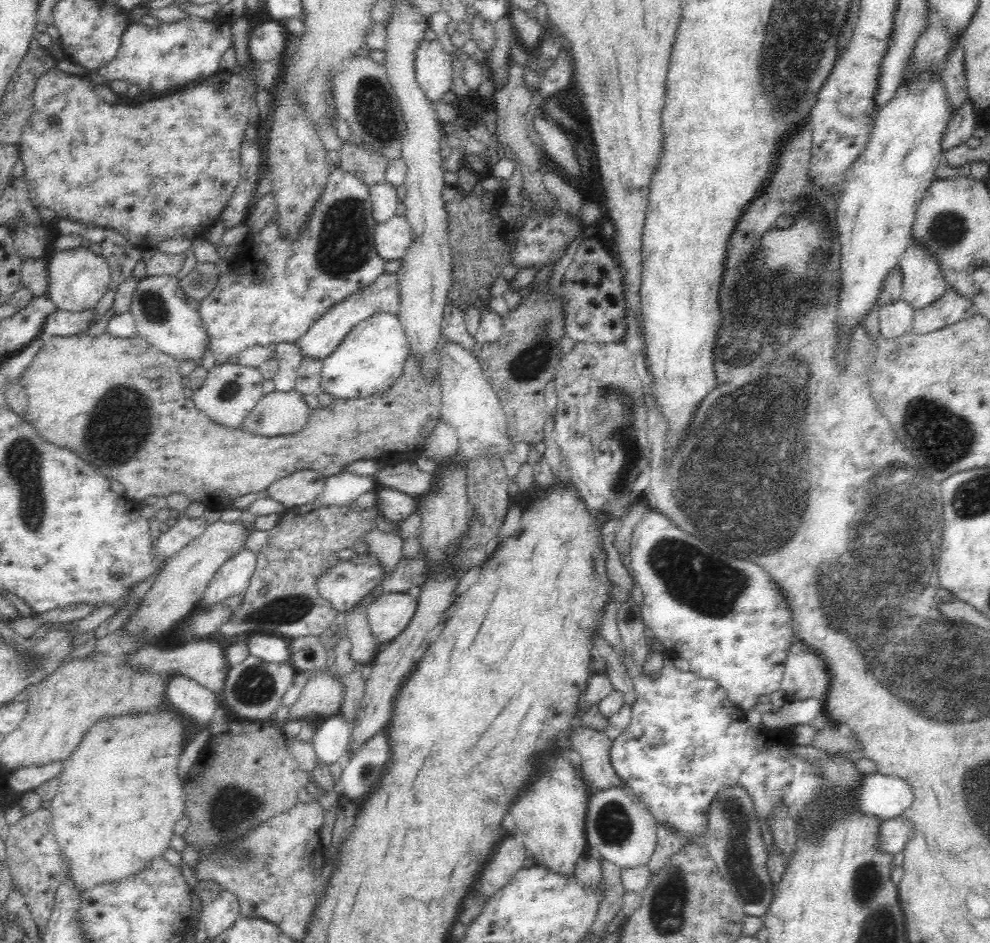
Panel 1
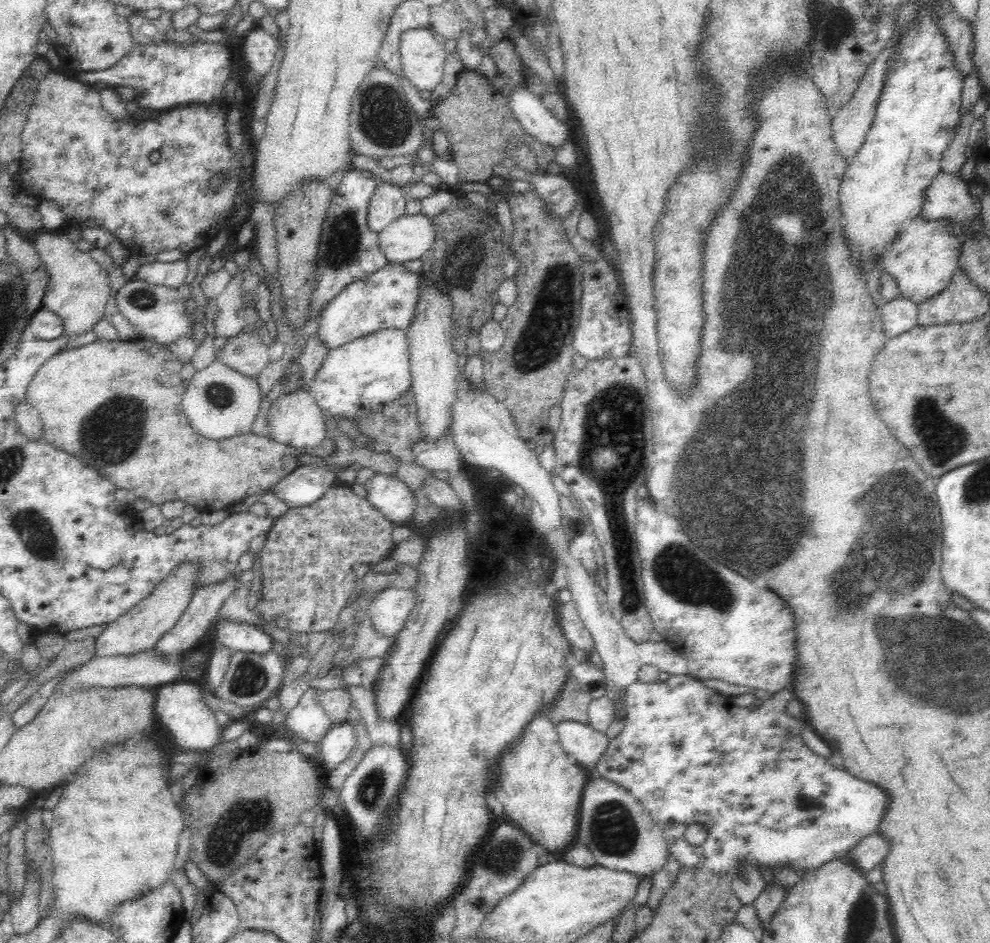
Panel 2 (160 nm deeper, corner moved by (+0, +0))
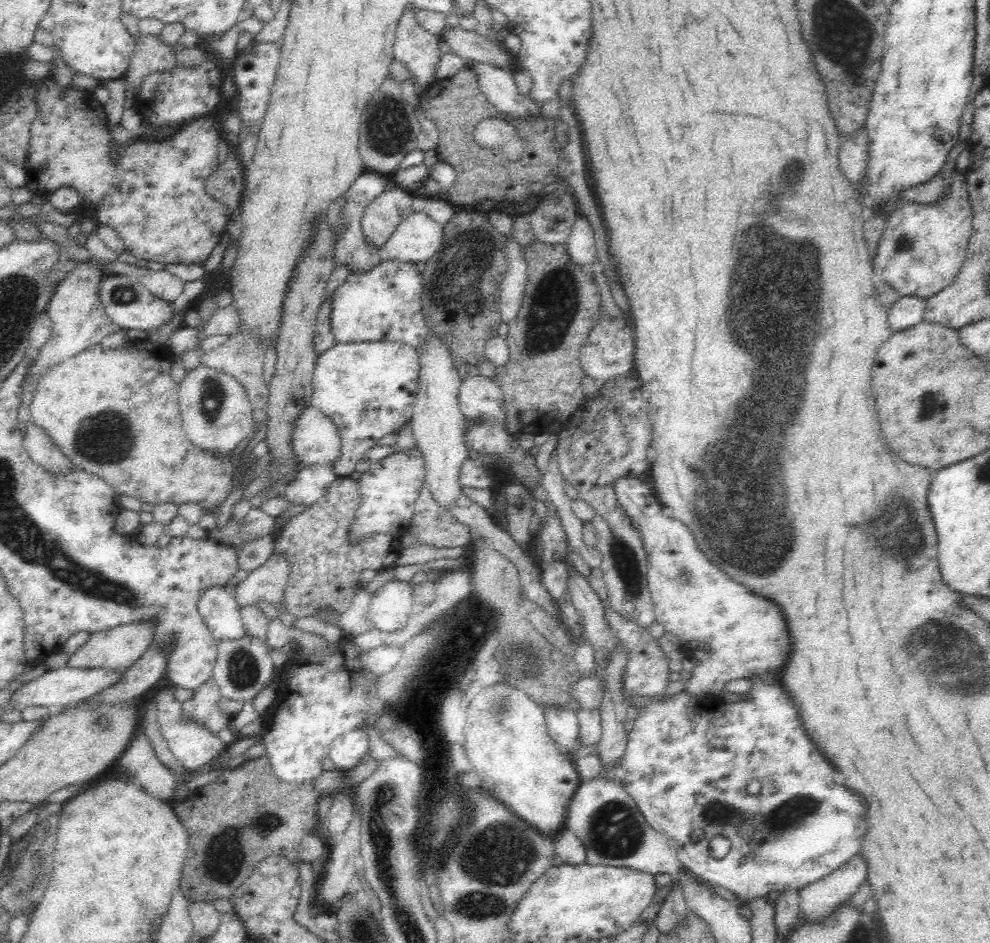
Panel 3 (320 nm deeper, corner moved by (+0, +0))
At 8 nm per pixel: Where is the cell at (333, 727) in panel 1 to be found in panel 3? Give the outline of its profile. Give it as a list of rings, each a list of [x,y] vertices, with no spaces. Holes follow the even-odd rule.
[[[351,730],[340,735],[330,747],[329,758],[334,768],[347,771],[354,768],[369,751],[368,734],[362,730]]]

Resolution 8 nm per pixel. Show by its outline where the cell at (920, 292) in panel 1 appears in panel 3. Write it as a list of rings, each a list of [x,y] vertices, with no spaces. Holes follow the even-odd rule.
[[[952,170],[950,186],[942,194],[942,198],[938,198],[936,202],[932,202],[932,204],[904,202],[900,208],[892,211],[887,216],[886,226],[878,246],[876,246],[873,259],[873,274],[876,282],[878,284],[888,283],[894,290],[898,291],[901,297],[930,298],[930,296],[935,295],[954,282],[956,275],[964,264],[966,248],[972,236],[974,212],[969,199],[964,171]]]

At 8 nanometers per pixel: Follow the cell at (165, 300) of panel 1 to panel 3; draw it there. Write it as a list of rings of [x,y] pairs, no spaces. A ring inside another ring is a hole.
[[[104,274],[98,286],[98,299],[104,305],[104,311],[122,330],[150,330],[160,328],[172,318],[172,302],[154,297],[140,282],[126,275]]]

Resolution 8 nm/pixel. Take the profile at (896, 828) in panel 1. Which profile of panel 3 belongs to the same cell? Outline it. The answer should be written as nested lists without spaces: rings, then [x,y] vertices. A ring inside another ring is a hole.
[[[858,854],[834,872],[799,890],[799,916],[802,922],[822,923],[840,906],[849,904],[851,896],[867,881],[867,864]]]

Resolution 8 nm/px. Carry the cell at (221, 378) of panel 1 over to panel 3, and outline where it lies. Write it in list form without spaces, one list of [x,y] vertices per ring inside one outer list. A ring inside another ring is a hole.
[[[200,363],[196,368],[187,372],[182,382],[186,388],[190,388],[190,394],[180,394],[180,412],[182,412],[182,426],[188,434],[188,440],[204,450],[216,450],[212,454],[218,454],[220,458],[228,458],[238,444],[245,440],[253,432],[252,405],[248,400],[244,387],[233,377],[219,370],[213,370]]]

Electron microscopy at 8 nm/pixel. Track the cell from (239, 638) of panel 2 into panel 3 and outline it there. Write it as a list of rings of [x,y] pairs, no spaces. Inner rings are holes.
[[[224,587],[204,588],[196,606],[204,624],[218,640],[240,638],[247,634],[235,595],[227,592]]]

